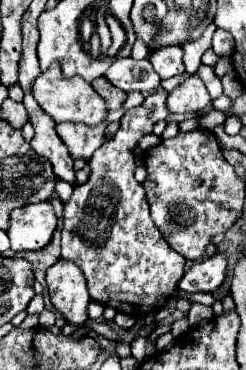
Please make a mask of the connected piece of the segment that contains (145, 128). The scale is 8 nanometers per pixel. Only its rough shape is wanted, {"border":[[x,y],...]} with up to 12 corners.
{"border":[[168,91],[126,111],[64,203],[62,259],[92,301],[162,309],[186,259],[134,179]]}

